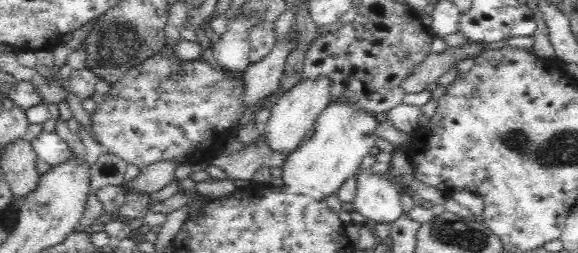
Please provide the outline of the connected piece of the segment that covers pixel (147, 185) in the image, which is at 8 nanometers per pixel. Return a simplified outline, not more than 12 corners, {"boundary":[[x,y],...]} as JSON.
{"boundary":[[160,160],[142,169],[123,185],[152,195],[176,179],[180,165]]}

